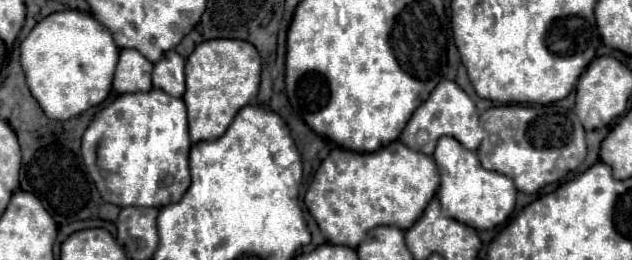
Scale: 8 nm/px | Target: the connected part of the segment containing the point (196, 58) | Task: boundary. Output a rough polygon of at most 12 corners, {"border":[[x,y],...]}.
{"border":[[249,42],[199,44],[185,66],[191,140],[223,136],[259,92]]}

